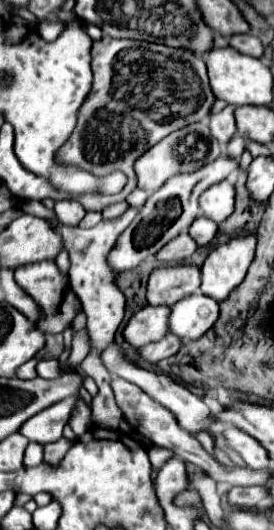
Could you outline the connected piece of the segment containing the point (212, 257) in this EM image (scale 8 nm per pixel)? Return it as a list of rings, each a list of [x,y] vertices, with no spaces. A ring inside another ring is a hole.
[[[255,235],[237,237],[209,253],[201,267],[201,291],[207,297],[221,303],[239,287],[253,261],[255,241]]]

